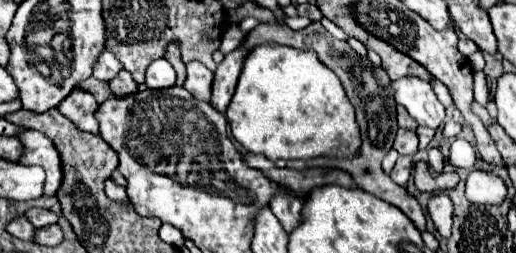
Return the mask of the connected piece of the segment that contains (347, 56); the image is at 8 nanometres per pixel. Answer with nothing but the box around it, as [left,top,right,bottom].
[243,22,425,230]

